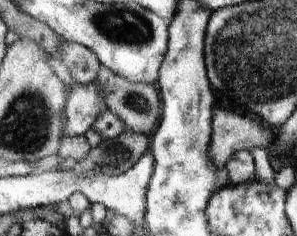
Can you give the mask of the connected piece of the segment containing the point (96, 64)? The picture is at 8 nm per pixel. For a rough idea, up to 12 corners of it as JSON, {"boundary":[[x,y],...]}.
{"boundary":[[61,40],[60,62],[76,83],[97,80],[101,62],[78,43]]}

